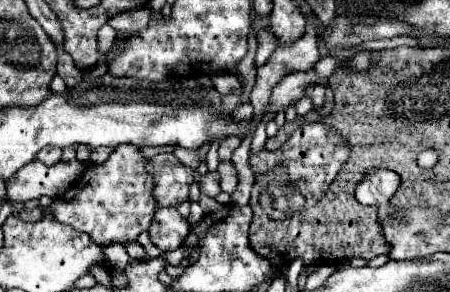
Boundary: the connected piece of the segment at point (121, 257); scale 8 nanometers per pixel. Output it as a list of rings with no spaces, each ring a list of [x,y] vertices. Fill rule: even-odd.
[[[108,243],[108,245],[102,247],[102,251],[106,253],[104,257],[106,257],[108,265],[112,265],[116,273],[124,273],[124,267],[130,261],[130,257],[126,253],[126,247],[122,243]]]

